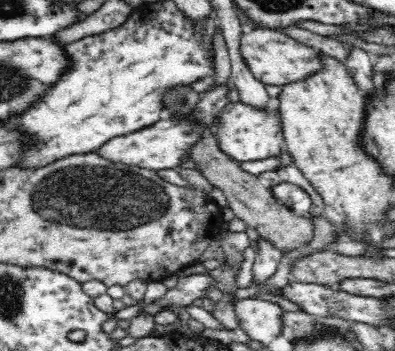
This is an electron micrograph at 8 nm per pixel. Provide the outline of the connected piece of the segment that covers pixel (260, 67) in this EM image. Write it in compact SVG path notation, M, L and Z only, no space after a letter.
M245 29L239 36L239 53L251 74L263 84L271 86L281 87L295 80L303 80L305 76L319 72L321 68L317 50L273 29Z

